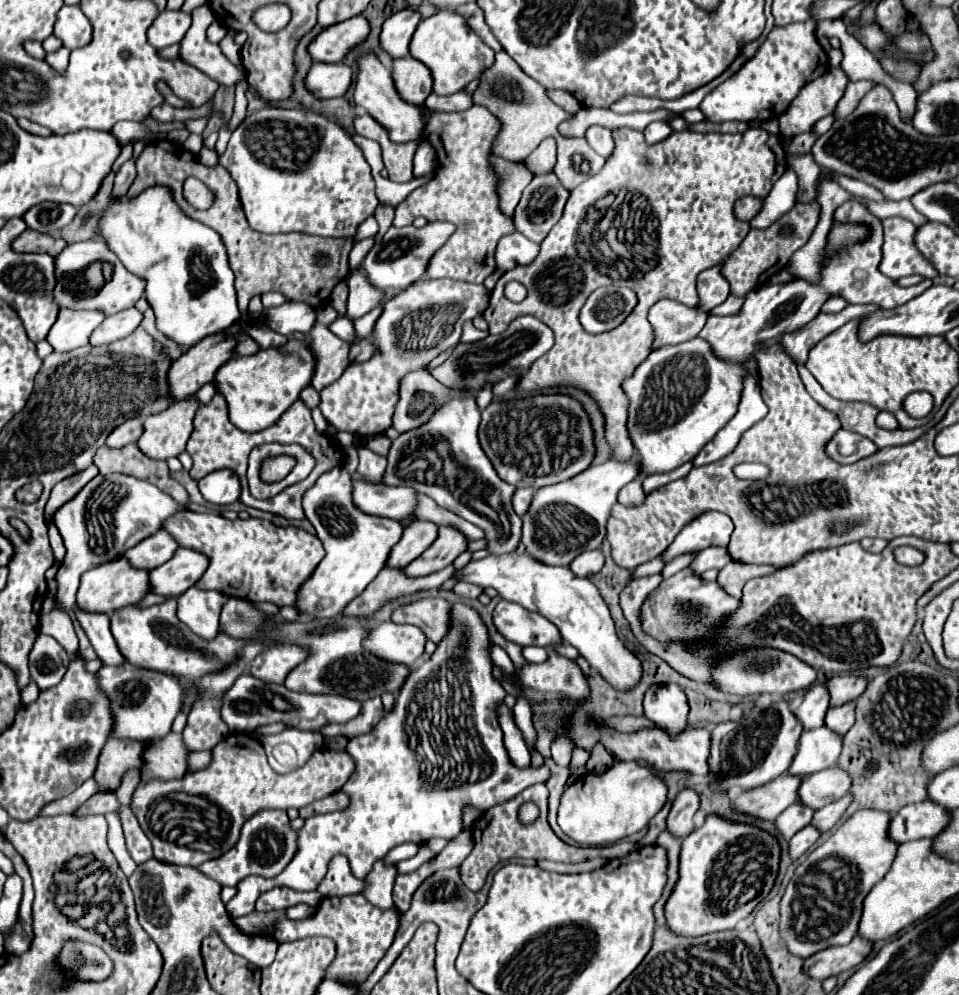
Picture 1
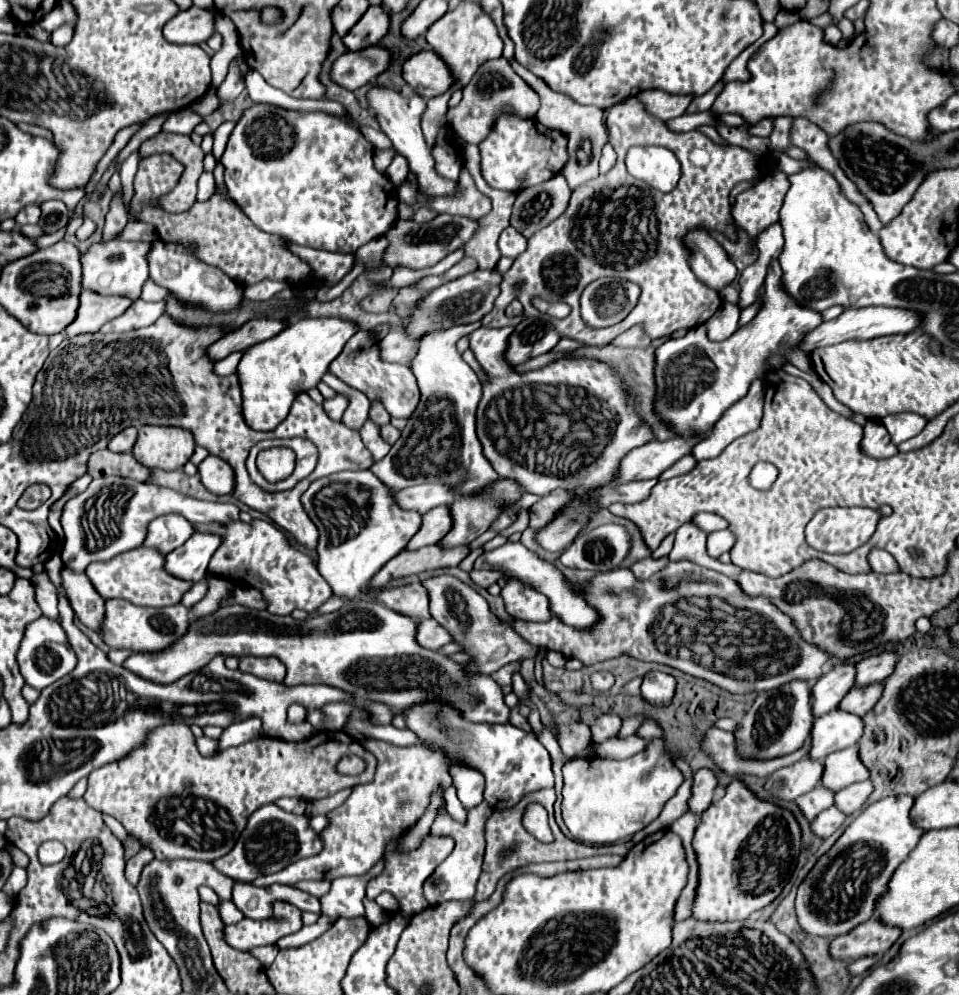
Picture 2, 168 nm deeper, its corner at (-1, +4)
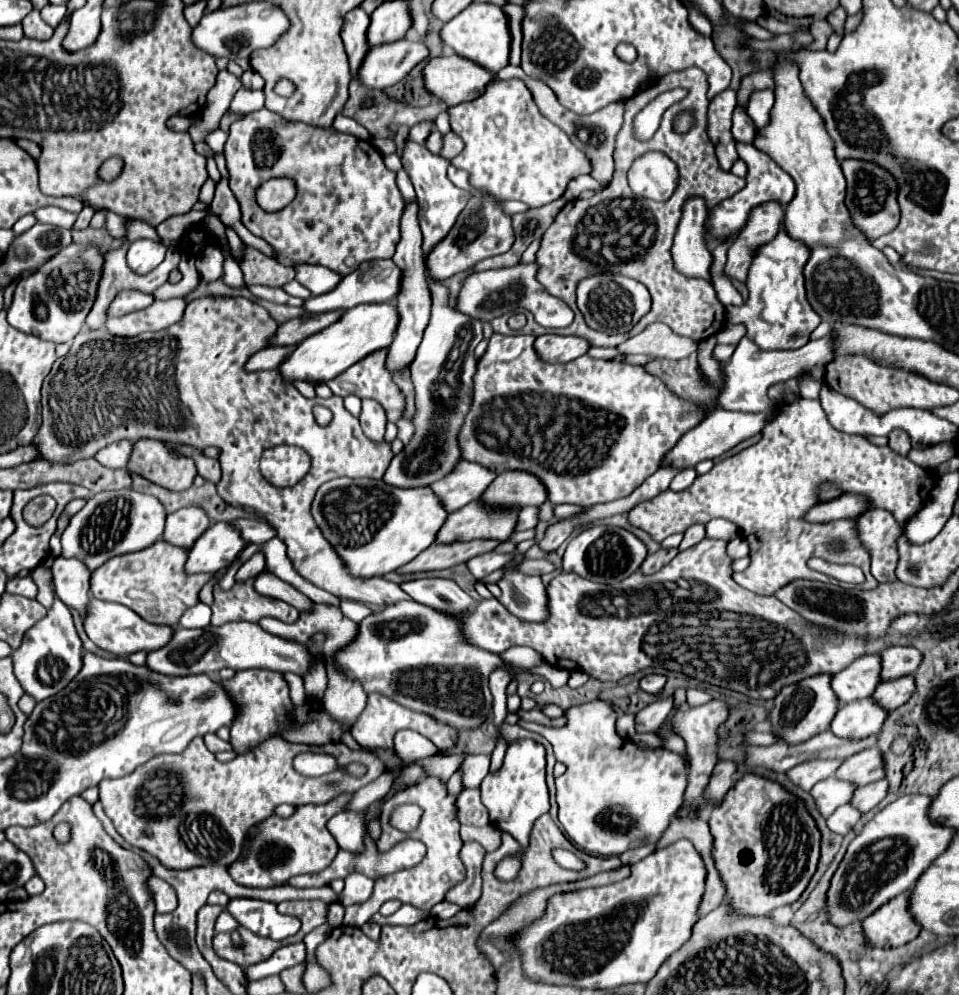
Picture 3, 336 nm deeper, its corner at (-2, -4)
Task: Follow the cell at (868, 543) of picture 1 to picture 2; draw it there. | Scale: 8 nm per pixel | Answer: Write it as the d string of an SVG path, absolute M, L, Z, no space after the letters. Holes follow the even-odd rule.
M874 547L870 553L868 553L868 561L870 561L870 567L874 571L880 571L880 573L892 573L898 569L898 563L896 559L888 553L888 551L882 551L878 547Z

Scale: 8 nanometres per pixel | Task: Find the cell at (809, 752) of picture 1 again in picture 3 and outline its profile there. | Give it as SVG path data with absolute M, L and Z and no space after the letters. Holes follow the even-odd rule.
M873 697L857 699L839 707L831 723L831 731L843 739L863 739L863 735L877 735L887 715L889 711L883 709Z

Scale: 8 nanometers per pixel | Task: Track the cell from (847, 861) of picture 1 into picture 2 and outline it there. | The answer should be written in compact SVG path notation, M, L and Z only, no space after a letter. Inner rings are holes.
M908 795L900 797L886 797L882 801L876 801L868 805L838 837L838 841L830 847L826 855L822 855L816 865L810 869L806 879L800 883L798 893L796 893L796 917L804 933L816 935L816 937L828 937L834 939L838 935L846 935L860 923L868 921L874 915L874 905L880 893L886 891L886 883L890 875L896 871L896 867L906 859L906 855L916 847L920 835L924 833L922 829L914 827L910 823L910 807L914 799Z

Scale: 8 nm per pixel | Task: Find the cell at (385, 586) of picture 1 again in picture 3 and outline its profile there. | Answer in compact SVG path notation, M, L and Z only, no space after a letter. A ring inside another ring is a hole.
M473 539L473 541L455 541L455 543L433 543L423 555L415 557L411 563L403 565L399 573L419 573L415 567L453 567L467 563L467 559L495 549L499 541L493 539Z

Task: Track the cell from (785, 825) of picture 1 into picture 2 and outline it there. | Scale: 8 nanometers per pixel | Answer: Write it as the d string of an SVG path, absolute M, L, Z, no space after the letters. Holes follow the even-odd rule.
M818 785L814 791L806 793L806 795L800 795L796 799L796 805L800 807L800 811L804 813L804 817L808 821L816 819L824 809L832 807L834 805L834 791Z

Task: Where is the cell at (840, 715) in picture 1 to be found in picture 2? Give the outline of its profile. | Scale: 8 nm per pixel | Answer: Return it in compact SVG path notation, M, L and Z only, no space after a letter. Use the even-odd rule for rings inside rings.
M874 683L868 687L856 687L852 691L848 691L846 699L840 701L838 709L846 711L846 713L854 713L858 717L864 717L870 707L874 707L874 703L878 701L878 695L882 695L882 685Z

